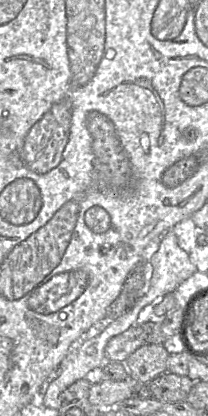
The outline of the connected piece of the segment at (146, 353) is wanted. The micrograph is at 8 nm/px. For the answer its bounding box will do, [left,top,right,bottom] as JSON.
[124,343,169,384]

